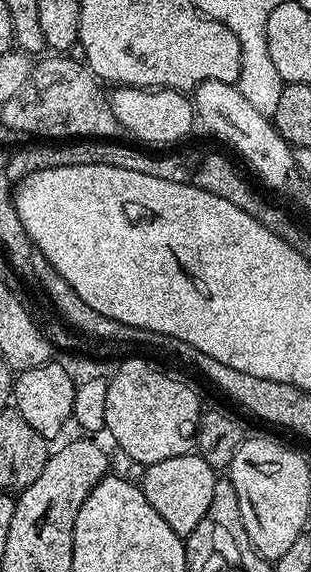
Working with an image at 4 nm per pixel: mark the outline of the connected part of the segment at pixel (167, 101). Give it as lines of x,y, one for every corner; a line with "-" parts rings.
120,85
110,92
109,102
113,115
120,121
123,130
136,137
136,142
151,147
171,147
174,141
181,140
191,128
196,128
195,107
186,92
178,89
134,89
132,85

